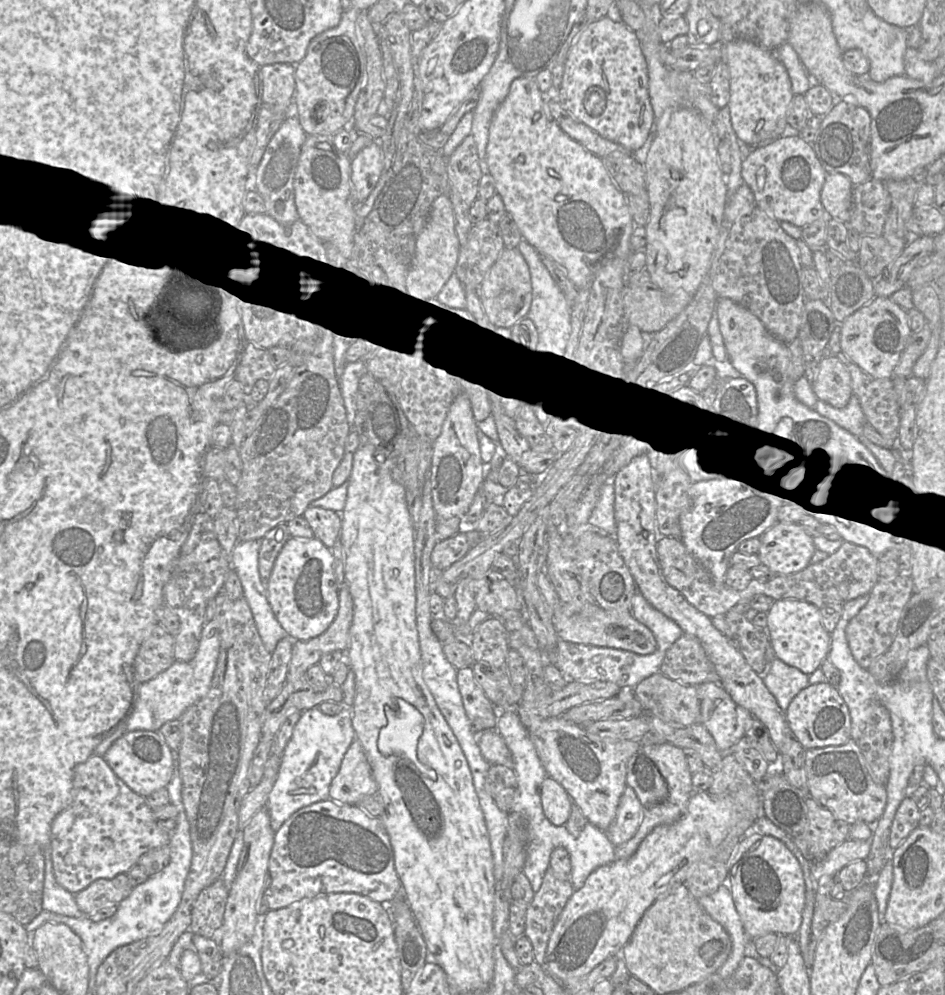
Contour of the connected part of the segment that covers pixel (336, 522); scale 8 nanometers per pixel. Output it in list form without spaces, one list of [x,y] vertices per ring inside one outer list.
[[[309,506],[302,515],[309,523],[313,534],[328,548],[340,539],[341,519],[336,511],[319,506]]]

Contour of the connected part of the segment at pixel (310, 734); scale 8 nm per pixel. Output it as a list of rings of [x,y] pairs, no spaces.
[[[343,707],[337,715],[333,716],[324,714],[319,708],[302,711],[300,719],[294,727],[292,737],[281,755],[279,771],[265,806],[274,832],[278,831],[283,823],[301,808],[330,799],[331,782],[339,771],[345,753],[356,738],[352,716],[352,709],[347,707]]]

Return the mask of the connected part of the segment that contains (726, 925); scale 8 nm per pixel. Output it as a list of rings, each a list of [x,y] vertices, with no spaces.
[[[722,884],[714,893],[702,896],[697,900],[705,912],[718,922],[730,936],[731,952],[717,970],[719,976],[729,977],[737,969],[740,961],[746,955],[748,944],[753,940],[750,940],[745,932],[727,884]]]

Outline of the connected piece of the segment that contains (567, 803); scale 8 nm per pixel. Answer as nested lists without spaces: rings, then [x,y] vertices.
[[[547,775],[542,782],[540,796],[546,818],[555,826],[565,826],[573,805],[566,790]]]

